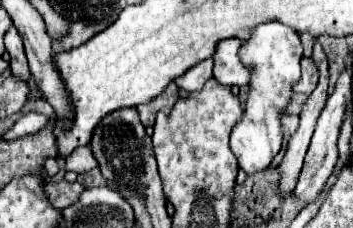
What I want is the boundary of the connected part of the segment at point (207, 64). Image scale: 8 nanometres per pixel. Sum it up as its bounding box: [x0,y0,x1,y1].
[174,58,213,92]

